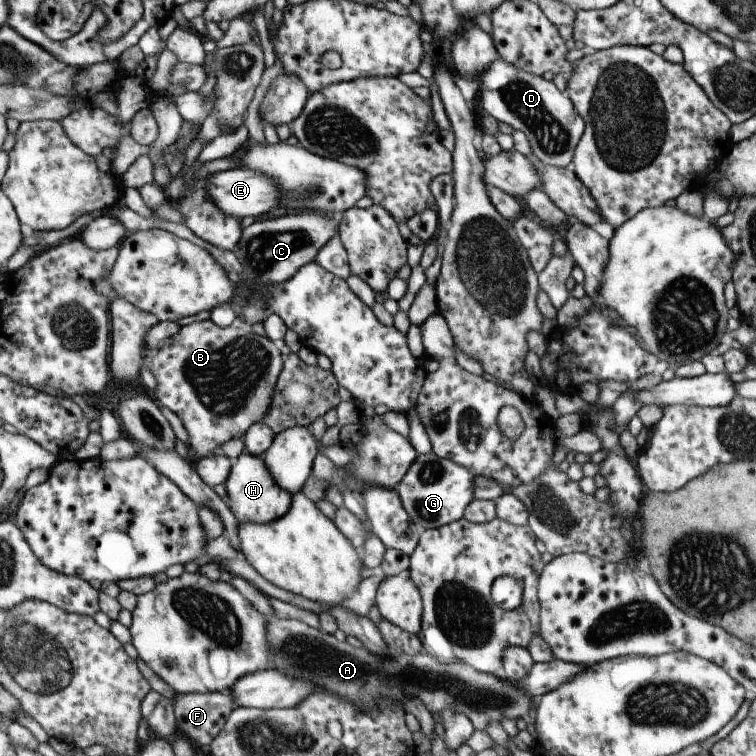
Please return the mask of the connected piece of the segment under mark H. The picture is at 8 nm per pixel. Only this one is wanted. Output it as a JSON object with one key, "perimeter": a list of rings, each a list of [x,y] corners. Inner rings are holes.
{"perimeter":[[[244,452],[238,456],[237,460],[236,464],[231,467],[225,482],[226,497],[230,500],[228,506],[232,508],[232,514],[236,516],[236,520],[240,524],[248,524],[248,522],[250,524],[268,524],[268,522],[282,518],[291,507],[292,494],[282,490],[274,482],[262,457]]]}

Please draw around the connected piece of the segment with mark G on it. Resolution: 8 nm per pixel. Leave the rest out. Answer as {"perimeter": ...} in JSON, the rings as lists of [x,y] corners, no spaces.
{"perimeter":[[[432,451],[416,457],[403,479],[398,482],[396,490],[402,501],[402,508],[408,512],[416,530],[421,533],[428,529],[438,529],[463,516],[464,509],[474,499],[475,477],[464,466],[438,458]]]}

